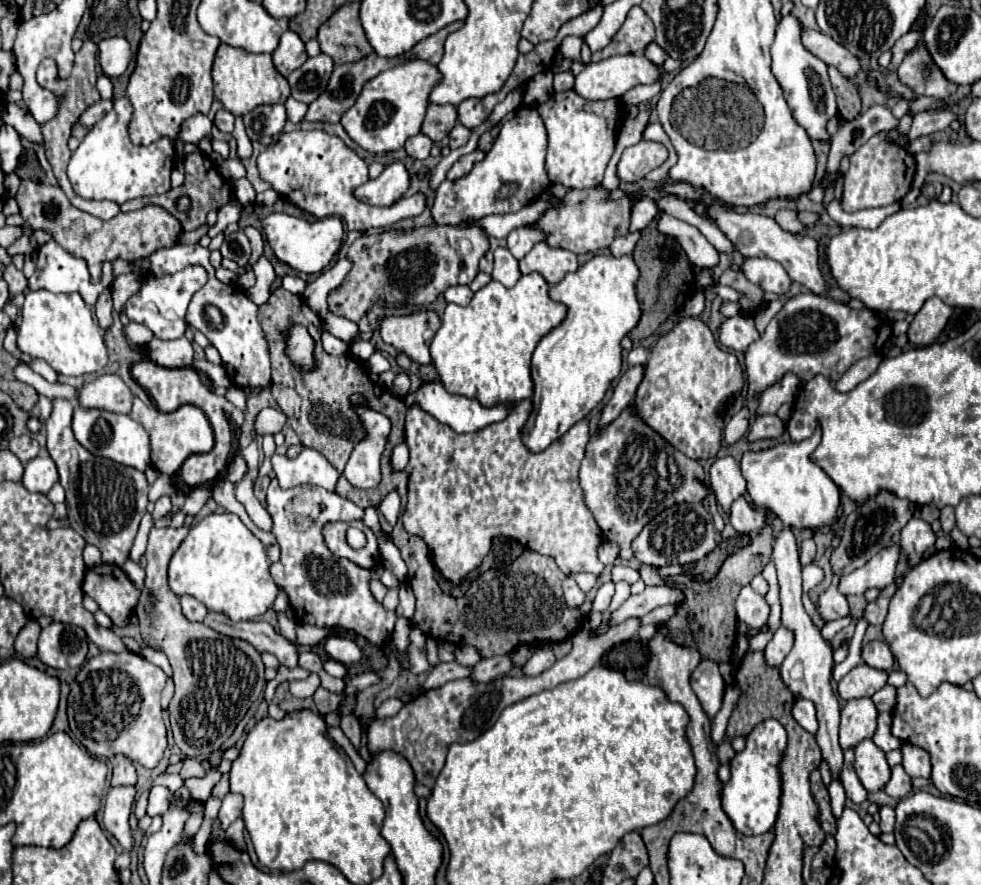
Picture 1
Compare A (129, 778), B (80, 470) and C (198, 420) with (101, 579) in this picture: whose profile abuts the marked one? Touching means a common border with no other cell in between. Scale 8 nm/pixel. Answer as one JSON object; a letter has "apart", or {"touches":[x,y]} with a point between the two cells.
{"A":"apart","B":{"touches":[113,564]},"C":"apart"}

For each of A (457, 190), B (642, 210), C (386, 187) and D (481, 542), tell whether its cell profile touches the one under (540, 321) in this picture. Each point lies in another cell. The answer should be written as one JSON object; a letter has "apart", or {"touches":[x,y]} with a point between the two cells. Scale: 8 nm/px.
{"A":"apart","B":"apart","C":"apart","D":{"touches":[522,400]}}

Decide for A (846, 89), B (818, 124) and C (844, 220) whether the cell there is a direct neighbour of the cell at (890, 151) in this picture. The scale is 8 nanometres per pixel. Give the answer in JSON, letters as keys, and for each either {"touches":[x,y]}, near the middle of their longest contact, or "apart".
{"A":"apart","B":"apart","C":{"touches":[864,208]}}

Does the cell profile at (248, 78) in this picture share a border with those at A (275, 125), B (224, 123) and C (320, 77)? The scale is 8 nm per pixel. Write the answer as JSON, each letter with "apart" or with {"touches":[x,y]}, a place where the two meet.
{"A":{"touches":[263,104]},"B":{"touches":[229,111]},"C":{"touches":[289,86]}}

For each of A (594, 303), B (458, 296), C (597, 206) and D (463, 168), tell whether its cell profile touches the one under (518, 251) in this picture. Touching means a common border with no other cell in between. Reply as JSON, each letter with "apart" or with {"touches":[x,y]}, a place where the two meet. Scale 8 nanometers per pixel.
{"A":"apart","B":"apart","C":{"touches":[540,230]},"D":"apart"}

